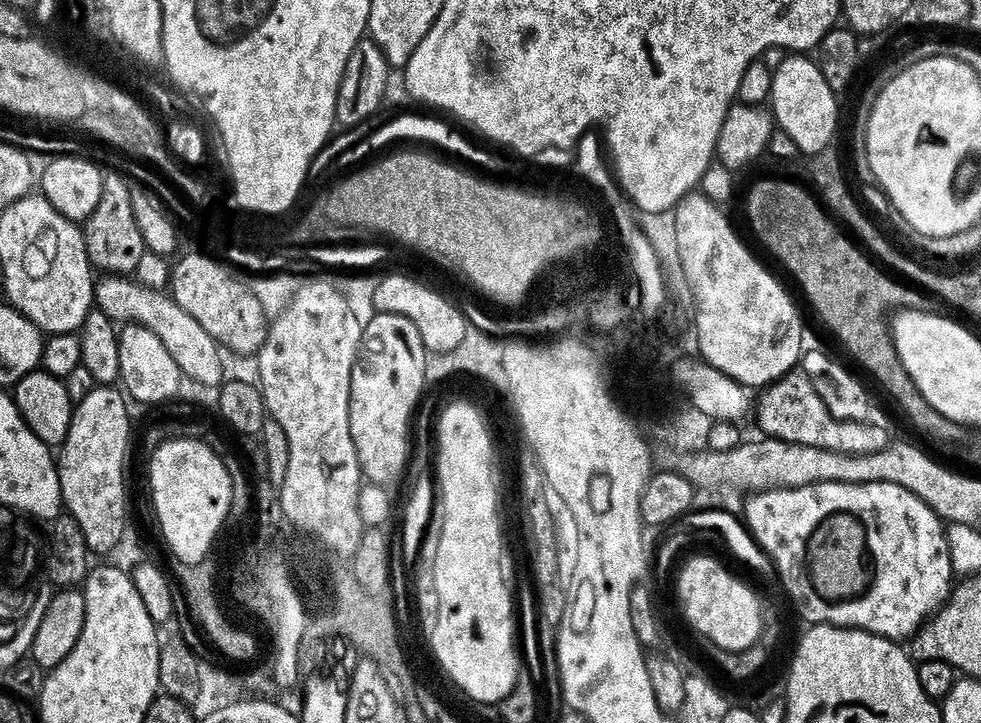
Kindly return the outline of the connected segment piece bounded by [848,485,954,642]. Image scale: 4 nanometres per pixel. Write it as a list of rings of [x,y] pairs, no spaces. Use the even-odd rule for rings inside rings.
[[[900,485],[896,488],[874,488],[874,496],[868,501],[868,506],[870,510],[878,510],[877,531],[884,532],[884,528],[888,528],[888,532],[892,532],[892,540],[896,540],[900,548],[908,548],[908,556],[920,556],[920,544],[932,544],[932,548],[936,548],[936,556],[944,552],[944,560],[932,560],[936,568],[920,568],[920,564],[916,564],[916,568],[908,568],[908,564],[904,564],[908,556],[900,556],[900,560],[878,560],[880,582],[864,584],[866,590],[868,586],[874,586],[872,594],[866,594],[866,598],[854,598],[852,604],[848,598],[848,628],[858,628],[862,632],[893,642],[911,641],[920,635],[921,628],[952,599],[954,571],[949,533],[944,520],[937,516],[937,512],[922,497],[916,496],[910,489],[900,492]],[[920,512],[924,512],[924,516],[920,516]],[[896,564],[900,564],[900,568],[896,568]]]

